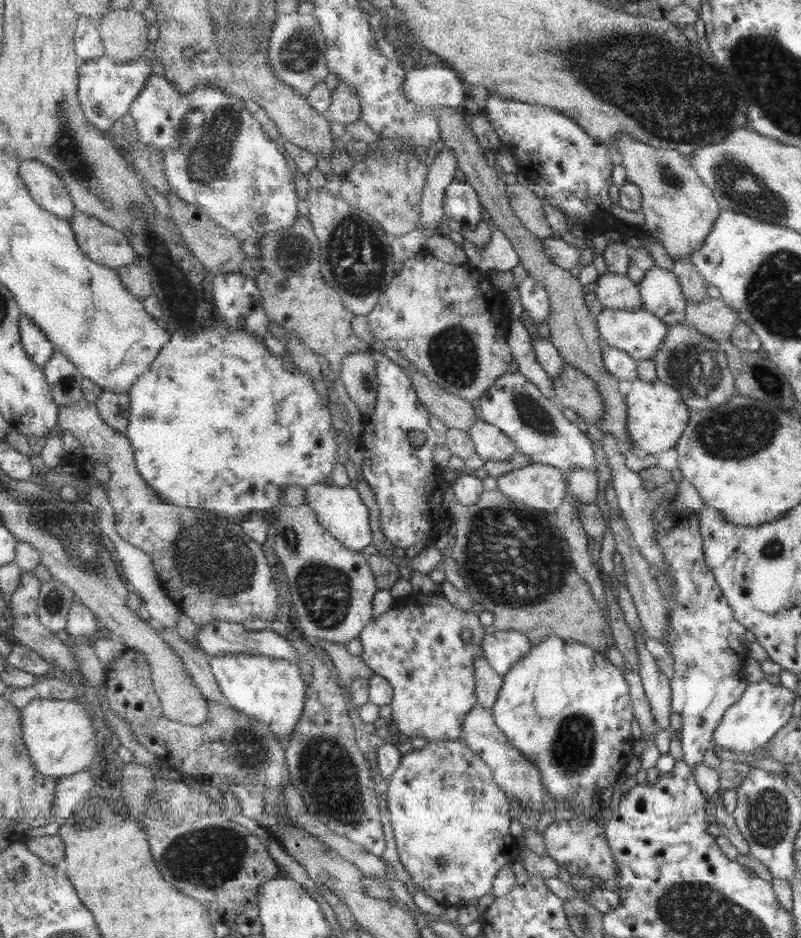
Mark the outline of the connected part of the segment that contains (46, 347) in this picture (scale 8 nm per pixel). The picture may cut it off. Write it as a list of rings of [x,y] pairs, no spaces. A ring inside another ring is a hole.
[[[22,314],[21,317],[20,333],[25,350],[34,359],[35,364],[40,367],[45,366],[46,362],[49,362],[57,351],[52,340],[49,340],[49,337],[39,328],[39,325],[36,325],[25,314]]]

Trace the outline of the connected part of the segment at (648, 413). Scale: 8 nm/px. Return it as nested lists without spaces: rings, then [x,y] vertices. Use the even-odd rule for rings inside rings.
[[[658,378],[653,382],[637,379],[632,382],[626,401],[630,413],[627,427],[630,438],[635,440],[635,447],[645,450],[647,454],[657,454],[679,445],[679,439],[690,421],[690,407],[683,400],[681,390]]]

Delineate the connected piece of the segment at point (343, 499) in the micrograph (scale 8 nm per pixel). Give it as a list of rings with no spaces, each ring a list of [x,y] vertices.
[[[326,482],[323,484],[315,483],[306,489],[305,498],[305,503],[318,515],[319,522],[351,550],[360,552],[372,544],[373,532],[371,532],[371,524],[369,524],[371,514],[367,510],[367,506],[363,504],[354,485],[339,487],[328,485]]]

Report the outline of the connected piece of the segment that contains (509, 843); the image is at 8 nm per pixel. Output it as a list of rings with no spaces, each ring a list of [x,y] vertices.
[[[461,740],[428,741],[424,747],[411,750],[406,755],[403,755],[400,763],[401,766],[392,774],[391,780],[388,783],[386,801],[389,819],[397,844],[397,853],[399,854],[400,862],[410,875],[411,882],[429,898],[432,896],[445,909],[451,907],[459,908],[466,904],[468,900],[478,899],[481,896],[485,896],[485,894],[491,894],[497,873],[503,866],[511,865],[515,860],[518,860],[521,851],[520,840],[511,834],[511,818],[514,813],[513,801],[495,782],[491,767]]]

